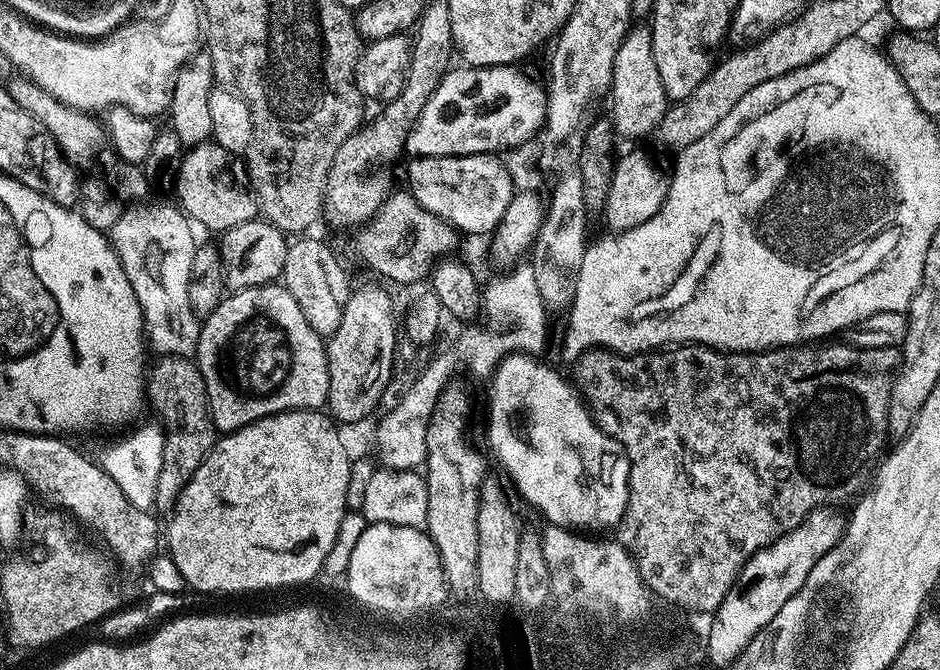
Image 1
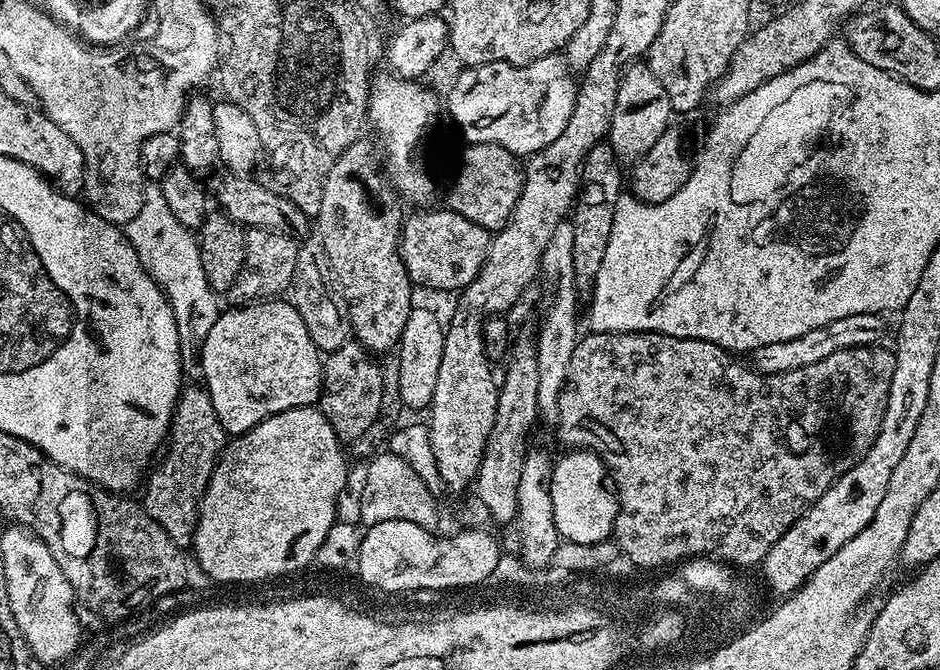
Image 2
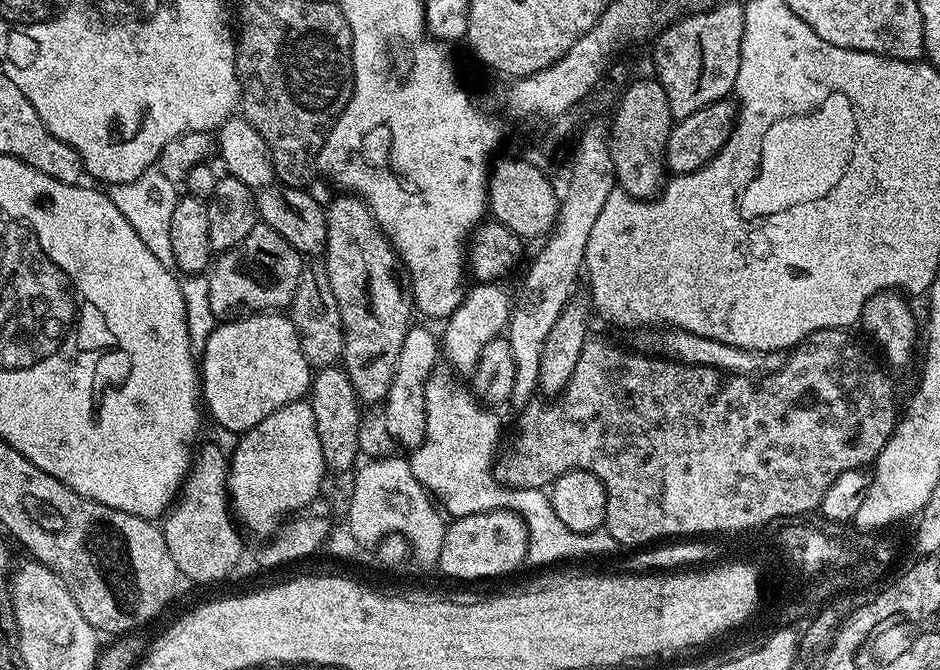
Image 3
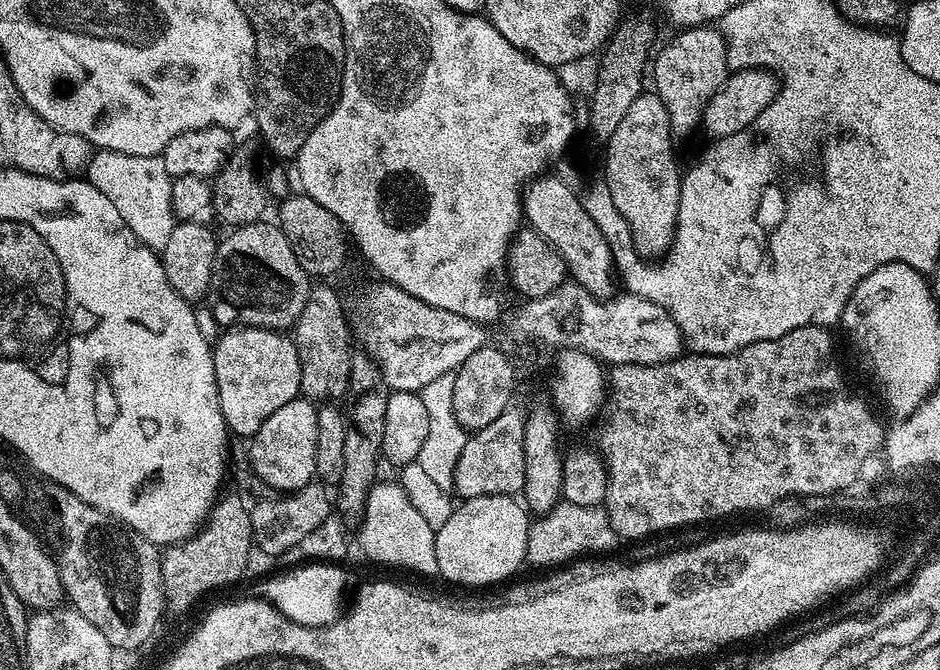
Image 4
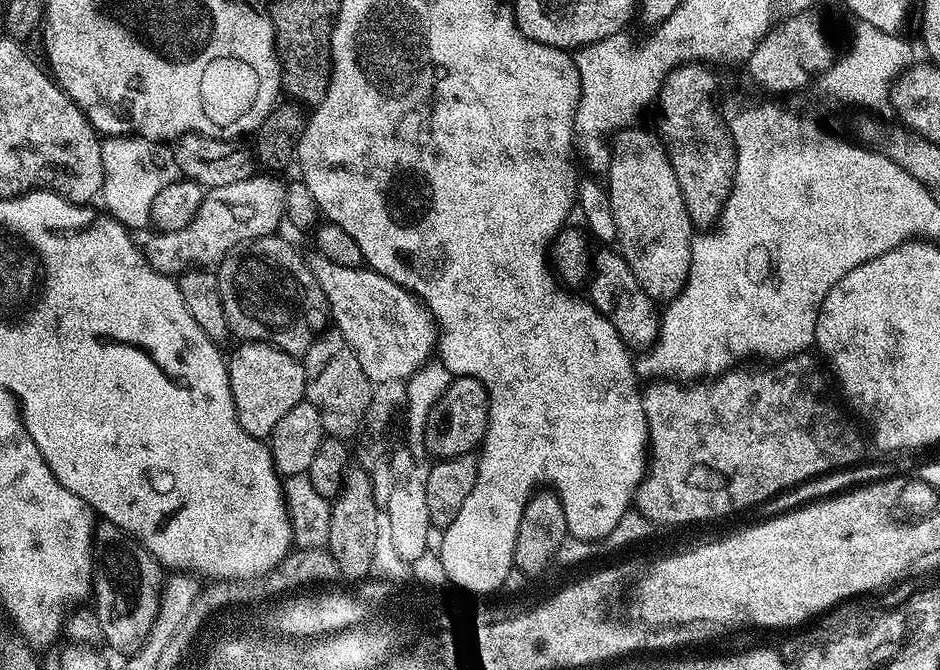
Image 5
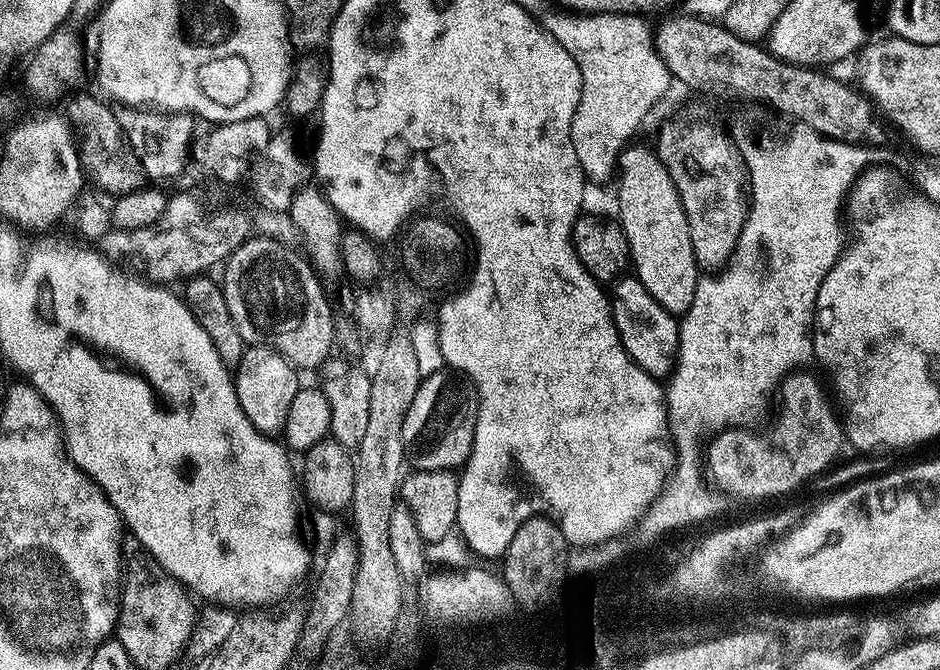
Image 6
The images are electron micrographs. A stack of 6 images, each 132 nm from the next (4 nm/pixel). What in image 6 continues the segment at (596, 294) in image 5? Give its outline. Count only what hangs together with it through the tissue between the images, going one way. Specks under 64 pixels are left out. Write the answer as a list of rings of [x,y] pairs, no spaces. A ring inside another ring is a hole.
[[[628,274],[615,281],[610,292],[614,326],[620,335],[620,341],[628,357],[646,374],[657,378],[671,377],[676,367],[676,351],[680,348],[680,325],[677,317],[670,315],[642,286],[635,275]]]

